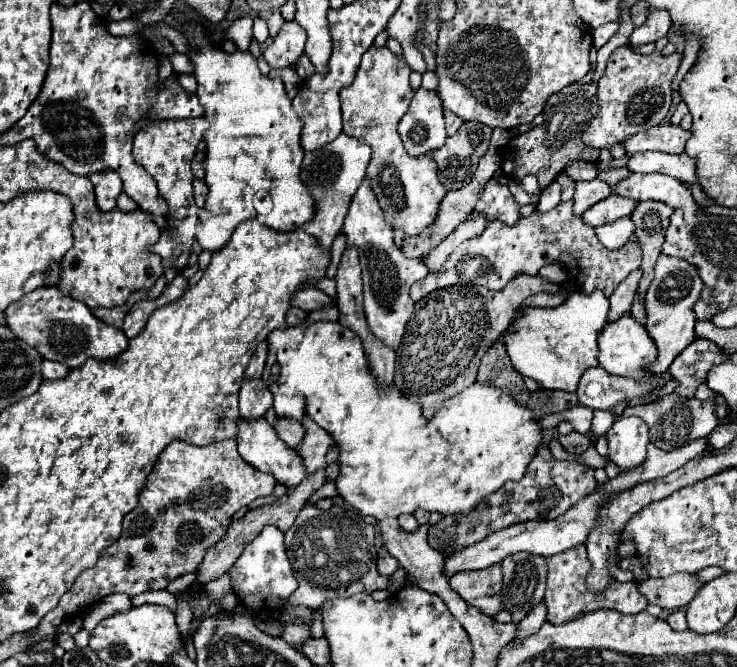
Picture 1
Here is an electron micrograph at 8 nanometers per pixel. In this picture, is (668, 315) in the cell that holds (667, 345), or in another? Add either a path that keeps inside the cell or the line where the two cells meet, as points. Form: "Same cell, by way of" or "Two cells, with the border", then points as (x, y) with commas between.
Same cell, by way of (667, 330)

